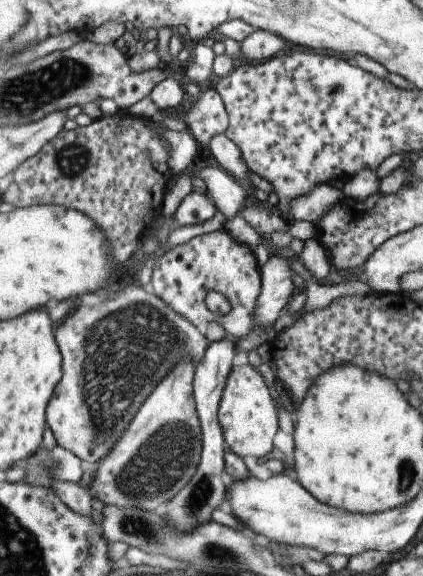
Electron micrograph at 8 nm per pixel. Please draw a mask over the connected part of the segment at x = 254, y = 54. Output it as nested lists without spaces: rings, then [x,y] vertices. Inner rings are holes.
[[[255,30],[240,43],[240,52],[246,64],[273,57],[279,49],[283,49],[283,40],[265,30]]]

